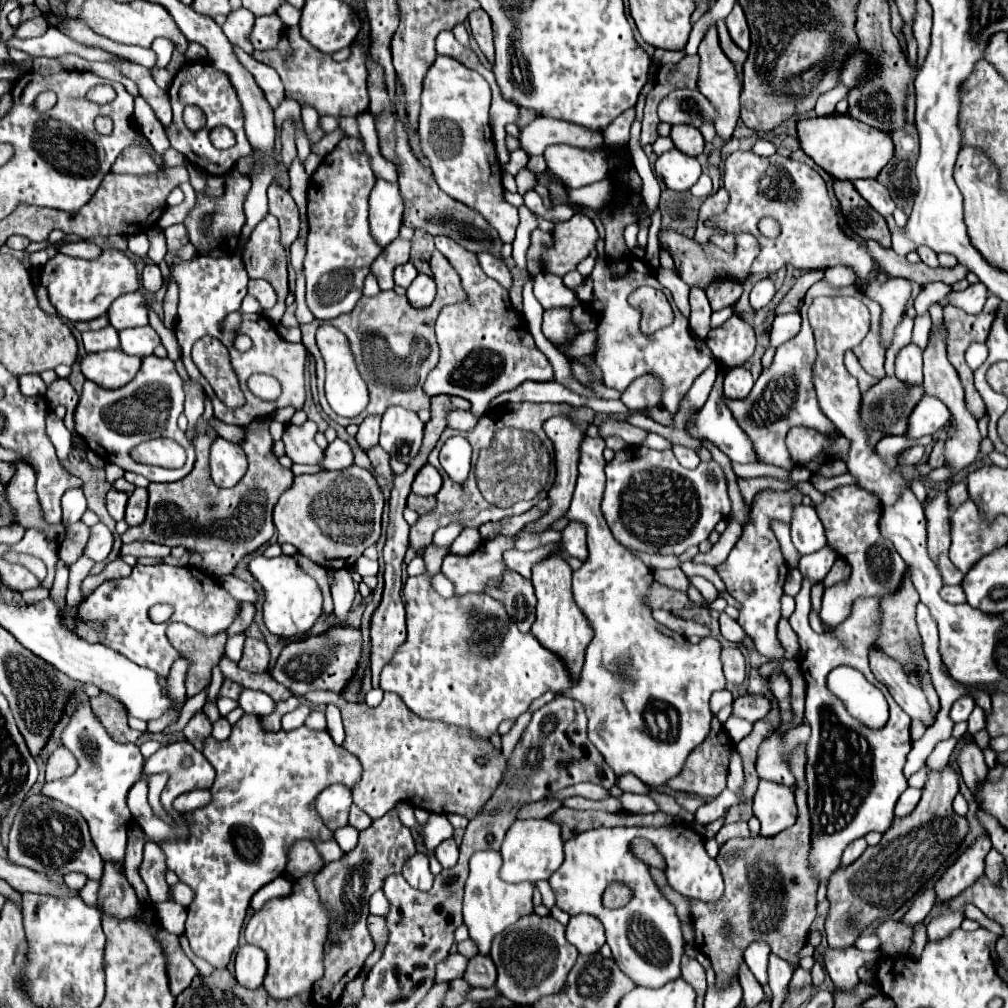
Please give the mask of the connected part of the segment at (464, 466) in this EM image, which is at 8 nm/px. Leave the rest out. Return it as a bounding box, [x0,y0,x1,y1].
[440,437,472,483]

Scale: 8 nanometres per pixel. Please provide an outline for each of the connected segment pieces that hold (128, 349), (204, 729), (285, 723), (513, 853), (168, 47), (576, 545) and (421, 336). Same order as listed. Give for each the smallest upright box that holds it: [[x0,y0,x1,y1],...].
[[120,325,160,357],[184,713,212,751],[282,705,310,731],[500,819,564,883],[152,39,174,67],[562,521,588,561],[300,251,466,427]]

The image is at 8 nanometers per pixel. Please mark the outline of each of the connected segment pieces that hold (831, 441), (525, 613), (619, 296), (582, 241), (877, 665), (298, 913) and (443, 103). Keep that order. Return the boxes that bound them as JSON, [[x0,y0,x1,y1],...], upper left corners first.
[[786,427,850,465],[488,571,536,633],[574,259,712,413],[542,213,598,277],[868,645,936,727],[246,875,330,999],[418,55,518,243]]

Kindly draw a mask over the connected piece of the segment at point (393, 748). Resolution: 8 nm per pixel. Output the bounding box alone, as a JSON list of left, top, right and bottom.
[302,691,506,819]

